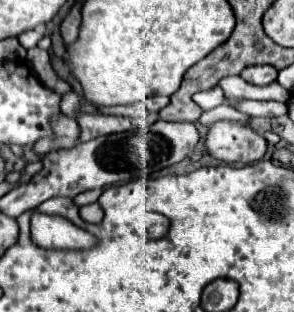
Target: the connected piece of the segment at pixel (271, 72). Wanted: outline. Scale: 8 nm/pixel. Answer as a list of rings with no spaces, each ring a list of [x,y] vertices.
[[[249,66],[241,72],[241,78],[255,86],[267,86],[277,80],[277,70],[273,66]]]

